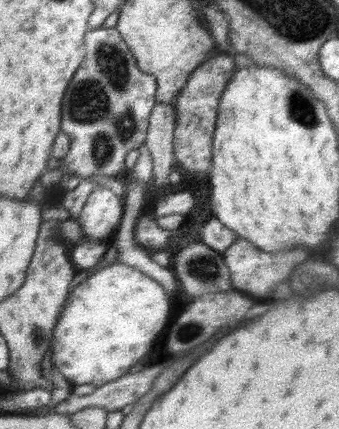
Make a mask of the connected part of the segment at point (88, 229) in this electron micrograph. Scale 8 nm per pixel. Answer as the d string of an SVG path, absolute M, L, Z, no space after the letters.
M105 180L89 194L77 221L82 228L82 241L111 242L113 232L120 225L124 205Z

